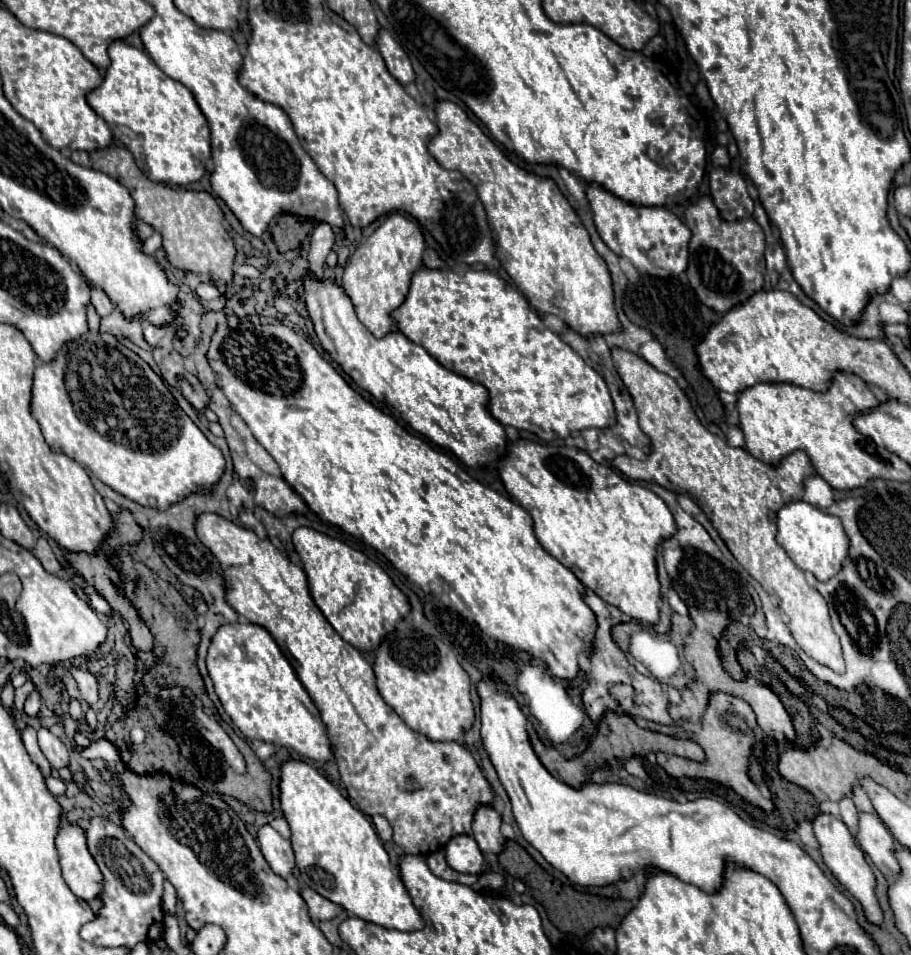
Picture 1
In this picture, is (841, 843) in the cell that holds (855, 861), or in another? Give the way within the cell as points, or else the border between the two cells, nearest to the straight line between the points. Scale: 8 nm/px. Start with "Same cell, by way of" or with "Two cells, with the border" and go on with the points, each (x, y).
Same cell, by way of (848, 853)

